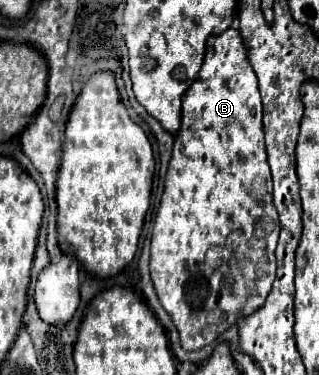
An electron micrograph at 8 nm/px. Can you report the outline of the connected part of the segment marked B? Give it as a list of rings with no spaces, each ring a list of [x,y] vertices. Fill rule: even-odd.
[[[235,29],[223,31],[221,35],[215,37],[213,45],[209,45],[209,47],[211,47],[211,51],[205,53],[197,79],[183,95],[181,129],[175,135],[173,161],[165,175],[165,189],[163,189],[163,197],[161,197],[161,205],[159,205],[159,211],[155,217],[153,237],[151,237],[151,279],[153,279],[161,305],[165,307],[165,311],[171,315],[175,327],[179,329],[181,345],[189,351],[197,351],[197,349],[213,343],[219,333],[223,333],[233,323],[237,323],[241,317],[247,317],[249,313],[253,313],[253,309],[259,309],[263,305],[263,301],[271,289],[273,277],[275,277],[275,247],[277,247],[277,239],[279,239],[279,217],[277,217],[277,211],[275,211],[275,205],[271,199],[273,197],[271,195],[271,173],[269,173],[269,165],[267,165],[267,157],[265,157],[265,141],[263,141],[263,125],[261,125],[261,97],[259,97],[259,89],[257,89],[257,77],[247,61],[247,51],[245,51],[239,31],[235,31]],[[253,241],[261,247],[259,255],[255,249],[255,257],[251,251]]]

